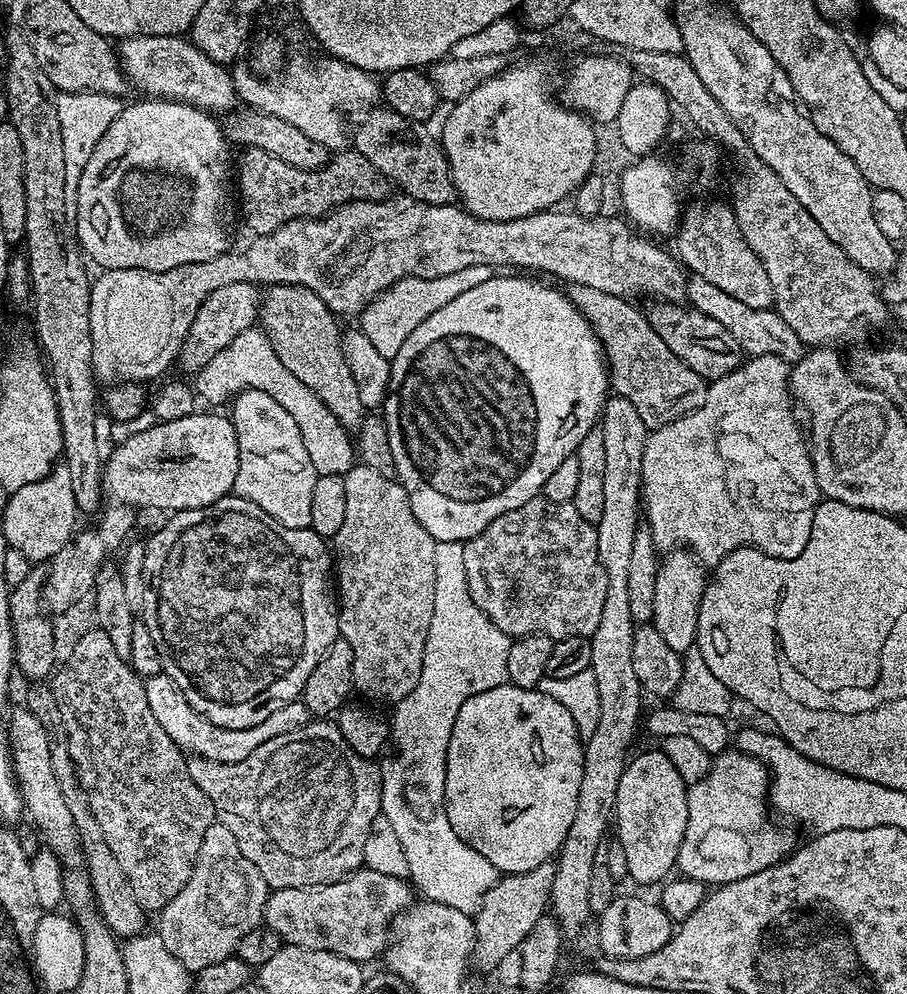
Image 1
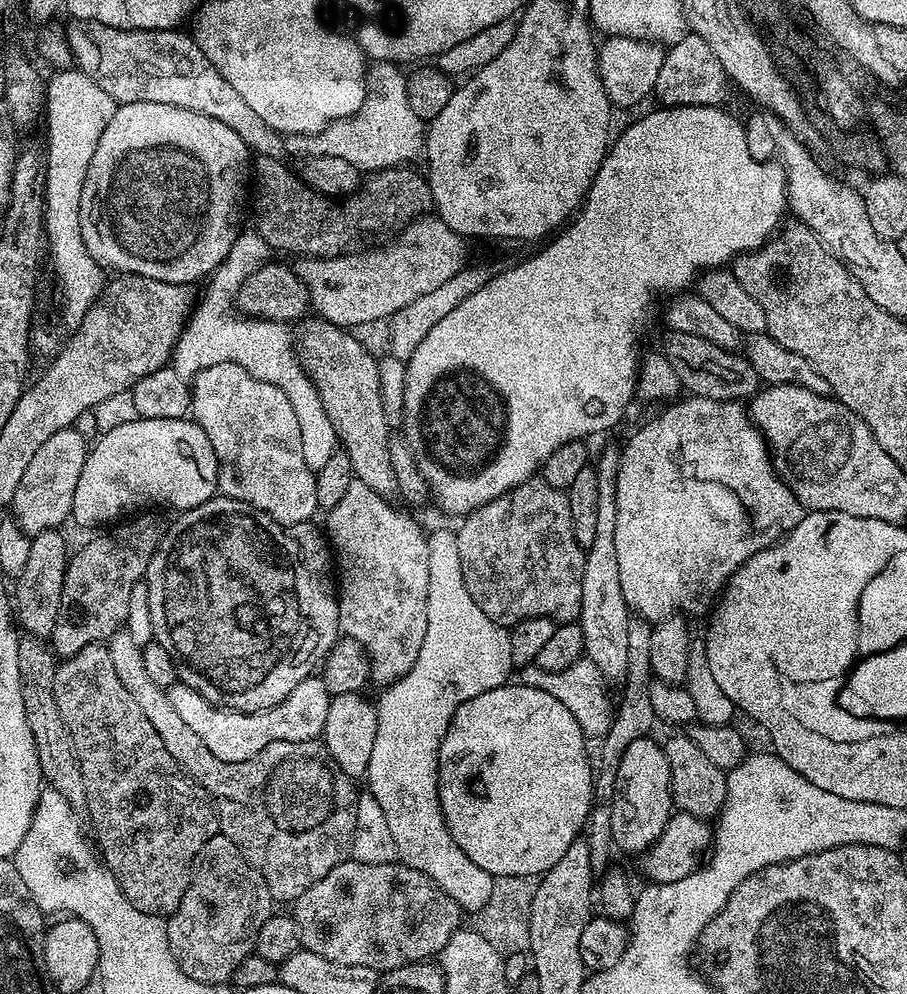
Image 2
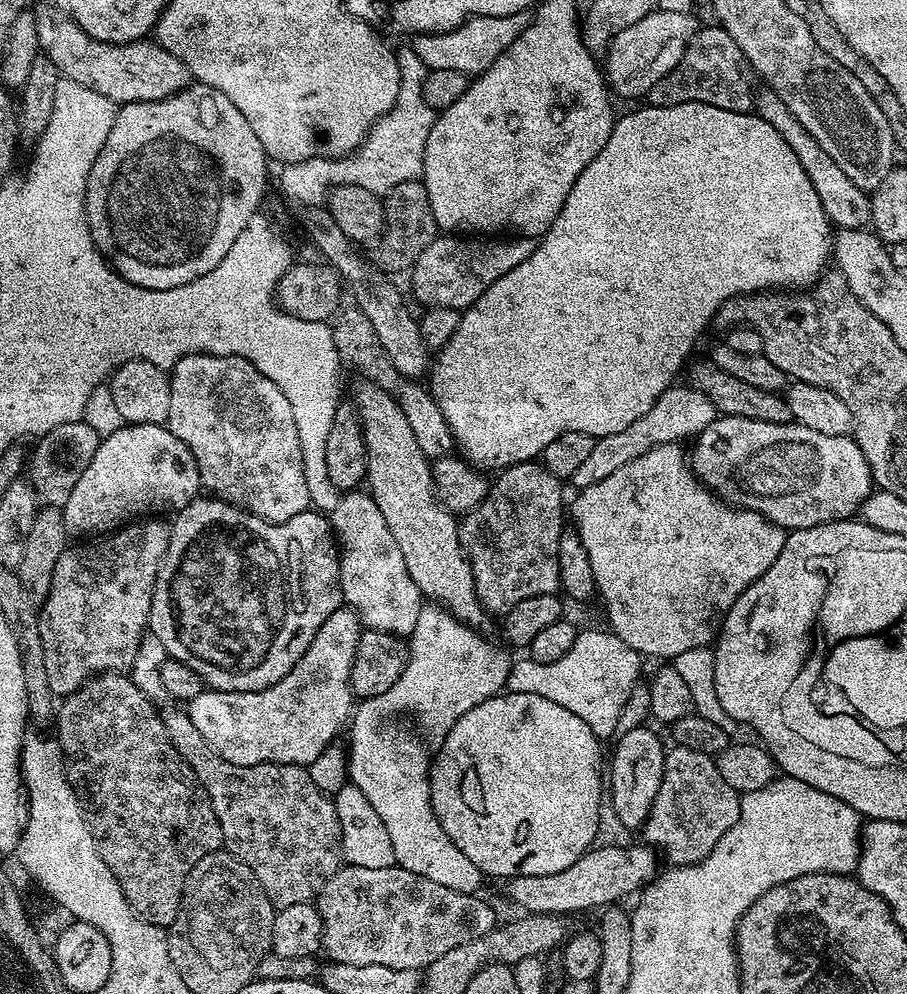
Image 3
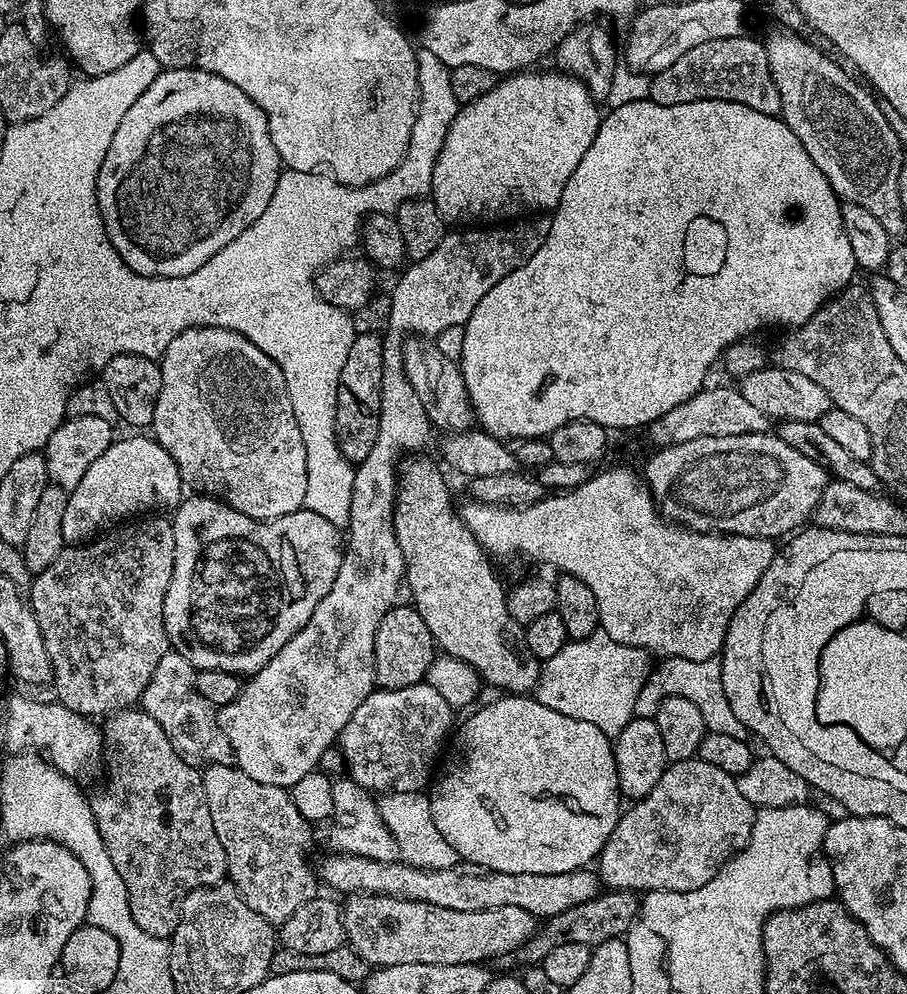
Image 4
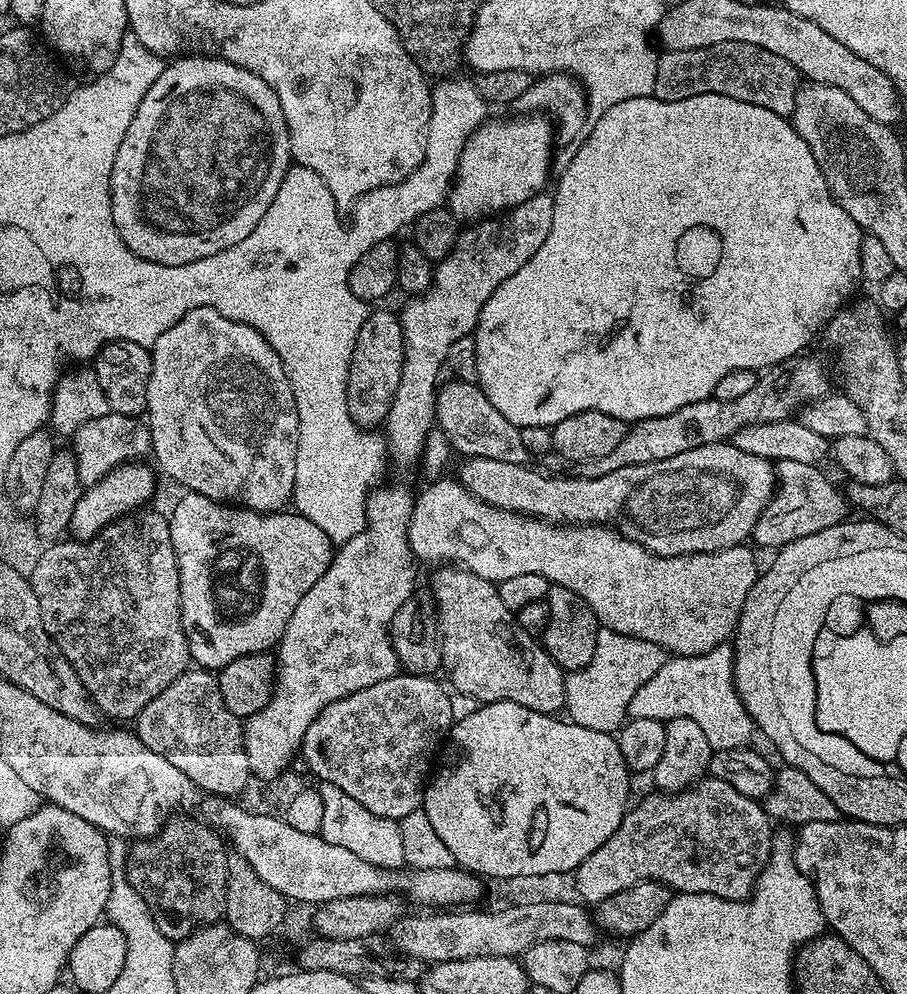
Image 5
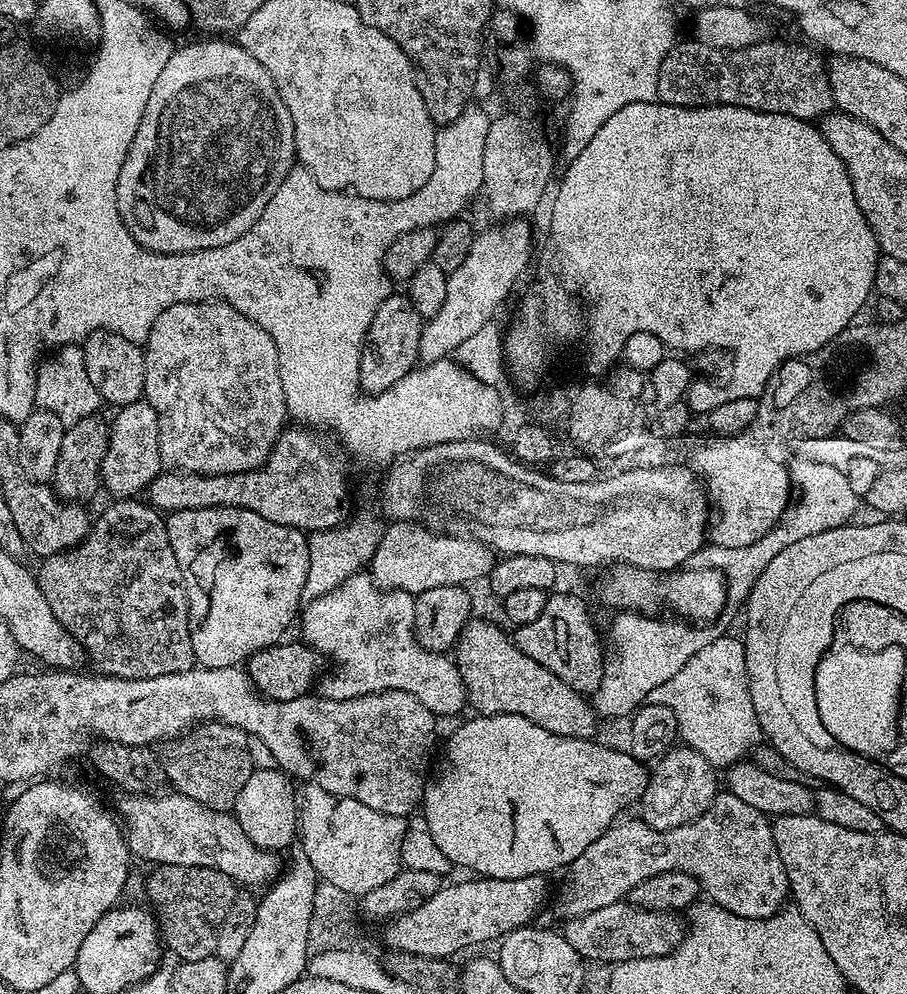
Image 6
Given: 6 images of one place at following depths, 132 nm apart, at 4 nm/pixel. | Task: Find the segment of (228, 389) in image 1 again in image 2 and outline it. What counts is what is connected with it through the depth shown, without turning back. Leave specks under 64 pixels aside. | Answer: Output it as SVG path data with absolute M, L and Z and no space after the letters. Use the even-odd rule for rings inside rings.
M241 231L230 254L226 254L224 261L207 281L209 284L204 297L201 300L199 297L178 338L176 346L182 352L184 348L184 356L177 355L170 366L182 379L191 381L206 366L214 366L218 362L234 362L242 366L242 370L254 374L254 378L270 382L270 386L278 386L278 390L290 398L290 406L294 406L294 414L298 417L298 430L302 434L302 458L306 458L306 466L315 470L330 462L332 455L338 451L338 441L330 422L330 414L326 414L318 390L300 364L293 333L288 333L289 329L275 320L253 320L237 312L234 307L238 290L252 272L258 271L265 264L268 255L270 249L259 232Z

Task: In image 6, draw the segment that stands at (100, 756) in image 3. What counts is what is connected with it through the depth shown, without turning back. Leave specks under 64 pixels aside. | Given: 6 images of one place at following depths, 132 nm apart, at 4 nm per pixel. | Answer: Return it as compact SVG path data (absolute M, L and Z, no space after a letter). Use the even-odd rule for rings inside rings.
M162 864L151 869L152 873L147 873L146 876L146 900L154 909L154 915L160 925L160 934L162 937L162 944L165 949L168 948L177 957L177 961L183 962L189 960L190 962L198 962L199 960L209 959L216 951L216 943L218 942L218 934L222 922L226 922L226 914L230 914L230 906L234 906L234 898L238 895L238 885L236 881L232 880L226 874L222 874L213 868L191 868L190 866L174 866L173 864Z

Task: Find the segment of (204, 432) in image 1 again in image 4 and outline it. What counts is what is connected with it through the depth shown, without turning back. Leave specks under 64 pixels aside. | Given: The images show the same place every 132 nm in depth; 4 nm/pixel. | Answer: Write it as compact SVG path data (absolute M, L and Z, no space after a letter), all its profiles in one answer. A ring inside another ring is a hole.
M132 435L136 436L128 436L125 440L113 439L110 447L98 454L98 458L94 458L90 470L82 474L82 482L78 482L76 489L68 493L66 514L62 517L62 538L65 545L87 544L101 530L117 522L127 521L137 514L156 514L164 510L160 508L172 510L179 505L182 499L182 481L174 458L170 458L170 454L166 454L163 446L151 435Z

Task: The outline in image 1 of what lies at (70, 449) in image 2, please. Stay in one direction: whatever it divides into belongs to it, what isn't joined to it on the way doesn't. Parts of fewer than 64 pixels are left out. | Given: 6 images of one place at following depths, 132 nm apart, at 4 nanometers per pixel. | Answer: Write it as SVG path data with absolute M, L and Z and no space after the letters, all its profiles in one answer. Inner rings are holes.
M57 463L38 482L24 484L8 497L2 510L4 516L4 536L7 547L26 554L33 562L48 562L68 542L77 531L78 509L74 502L74 490L70 486L70 470L63 463Z

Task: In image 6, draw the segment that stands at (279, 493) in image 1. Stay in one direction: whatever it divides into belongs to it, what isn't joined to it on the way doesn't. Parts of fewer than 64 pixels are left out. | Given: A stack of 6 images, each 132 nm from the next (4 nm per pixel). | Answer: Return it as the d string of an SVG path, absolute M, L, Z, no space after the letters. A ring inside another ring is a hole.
M210 299L182 302L162 310L162 314L158 314L158 318L152 323L150 334L142 347L146 362L143 399L147 400L150 406L154 406L154 414L158 414L158 442L160 443L161 461L169 469L177 472L197 472L203 476L238 474L261 468L268 460L268 455L274 450L278 438L284 433L290 420L286 406L286 394L282 390L278 350L274 346L274 338L270 338L270 334L266 334L266 330L262 330L262 326L250 322L250 318L246 318L246 314L238 314L238 310L234 310L234 306L230 306L226 301Z

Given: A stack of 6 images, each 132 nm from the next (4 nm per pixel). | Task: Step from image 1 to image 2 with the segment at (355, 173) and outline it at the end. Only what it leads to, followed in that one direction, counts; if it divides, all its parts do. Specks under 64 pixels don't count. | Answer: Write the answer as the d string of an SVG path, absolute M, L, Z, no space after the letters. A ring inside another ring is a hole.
M256 156L254 171L250 176L250 212L256 215L255 231L267 242L269 249L280 252L304 252L309 257L339 256L349 247L348 239L355 232L372 232L375 228L393 228L399 230L413 220L431 213L434 205L432 191L427 179L420 176L408 166L399 168L385 168L382 172L373 172L363 181L362 194L357 195L351 202L344 202L339 208L339 203L333 202L329 197L313 192L295 171L287 168L284 160L275 160L269 156Z

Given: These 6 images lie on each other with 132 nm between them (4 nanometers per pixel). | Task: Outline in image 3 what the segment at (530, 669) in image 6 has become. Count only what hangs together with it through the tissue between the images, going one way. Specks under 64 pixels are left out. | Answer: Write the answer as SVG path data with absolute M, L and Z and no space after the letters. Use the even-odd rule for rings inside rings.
M360 383L362 384L356 388L354 407L360 416L366 438L368 455L366 488L374 498L378 510L382 510L382 518L386 518L386 526L390 526L390 534L394 534L394 542L398 542L398 550L402 550L402 558L406 558L406 570L410 570L410 576L414 578L421 597L428 599L429 596L432 599L429 601L436 601L439 607L448 609L457 619L480 626L486 618L486 611L476 597L471 562L459 542L457 517L449 512L436 496L432 477L433 461L422 450L422 446L418 446L418 438L414 438L414 430L410 430L410 422L406 422L406 414L402 410L399 399L386 390L380 389L376 384Z

